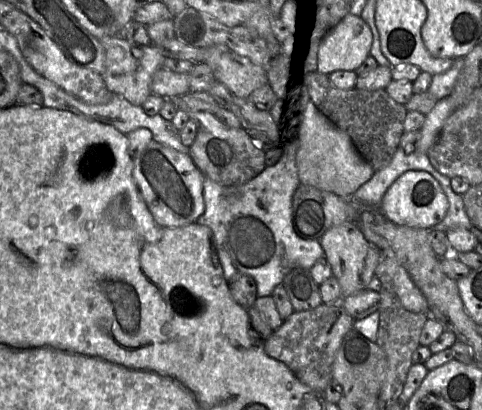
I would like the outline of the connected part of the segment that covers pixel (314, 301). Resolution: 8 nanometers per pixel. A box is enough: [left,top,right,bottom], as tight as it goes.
[282,268,323,311]

